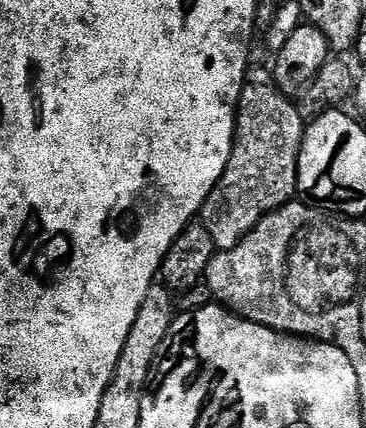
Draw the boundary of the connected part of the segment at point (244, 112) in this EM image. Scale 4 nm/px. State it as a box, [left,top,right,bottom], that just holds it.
[200,64,306,252]

